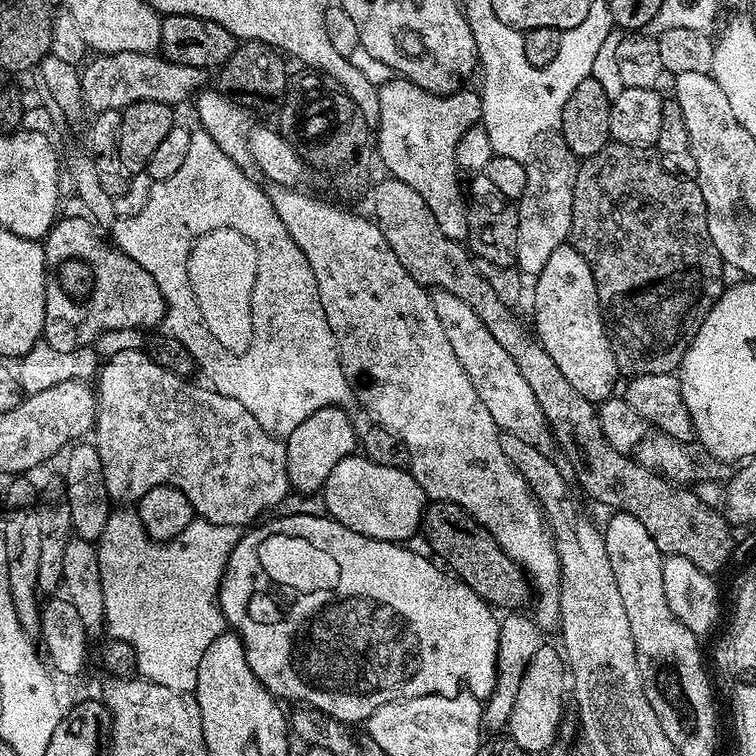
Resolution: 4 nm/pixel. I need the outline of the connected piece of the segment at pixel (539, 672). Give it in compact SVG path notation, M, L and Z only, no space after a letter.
M548 642L541 643L537 653L531 658L526 673L523 674L514 709L506 725L509 737L526 754L545 753L557 741L559 727L564 718L562 717L562 698L564 692L566 696L567 678L566 661L561 649Z

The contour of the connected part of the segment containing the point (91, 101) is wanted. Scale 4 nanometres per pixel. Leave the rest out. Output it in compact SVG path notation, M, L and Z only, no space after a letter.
M122 51L100 54L92 59L94 60L92 62L90 60L81 69L80 82L81 101L93 113L112 109L123 111L125 108L133 105L134 102L162 102L174 108L184 103L188 98L190 100L196 93L199 93L207 85L205 82L209 76L209 73L203 68L182 66L181 64L167 61L155 53Z

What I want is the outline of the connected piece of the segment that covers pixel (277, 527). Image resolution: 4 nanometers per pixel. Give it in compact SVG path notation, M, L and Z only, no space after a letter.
M305 514L305 516L284 516L281 520L272 520L265 528L260 528L257 532L245 531L236 546L230 558L228 559L228 570L224 574L224 580L220 583L220 610L224 614L225 621L234 629L237 636L244 644L246 650L246 662L250 662L250 670L262 682L262 686L266 686L266 690L271 694L284 700L297 700L295 703L300 706L315 708L317 712L324 712L333 720L339 720L345 726L353 726L359 722L367 721L372 712L378 706L382 706L386 702L394 702L395 700L409 700L410 698L418 698L419 696L435 696L437 694L456 694L461 691L460 684L465 684L467 695L473 696L475 700L485 701L488 695L494 690L494 682L496 681L496 659L498 658L498 634L500 633L500 620L497 613L484 601L480 596L475 596L474 590L470 590L461 585L460 581L450 578L449 573L436 572L436 568L432 564L428 564L428 560L424 556L412 556L410 549L406 548L403 543L392 543L390 541L376 541L370 537L364 537L362 534L355 533L354 530L348 529L346 526L333 520L331 516L313 516Z

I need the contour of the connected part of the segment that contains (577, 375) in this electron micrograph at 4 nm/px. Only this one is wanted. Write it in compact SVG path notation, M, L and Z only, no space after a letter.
M564 243L546 258L546 266L534 277L536 289L532 292L532 308L536 311L536 329L534 335L540 344L550 354L554 366L562 370L566 382L582 394L582 398L593 402L603 402L613 395L618 381L616 355L612 349L612 342L608 339L608 329L604 323L604 316L600 313L598 290L594 286L594 274L590 274L590 266L586 266L586 258L578 254L578 250L571 243Z

